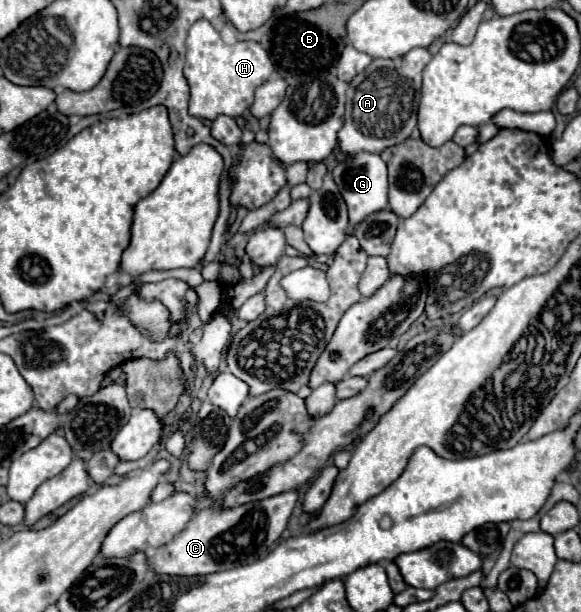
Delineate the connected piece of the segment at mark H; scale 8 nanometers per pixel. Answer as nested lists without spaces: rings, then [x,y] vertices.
[[[198,20],[188,30],[184,76],[190,84],[190,114],[214,120],[218,114],[240,116],[254,104],[254,90],[264,84],[274,70],[268,52],[254,40],[224,44],[208,20]]]

